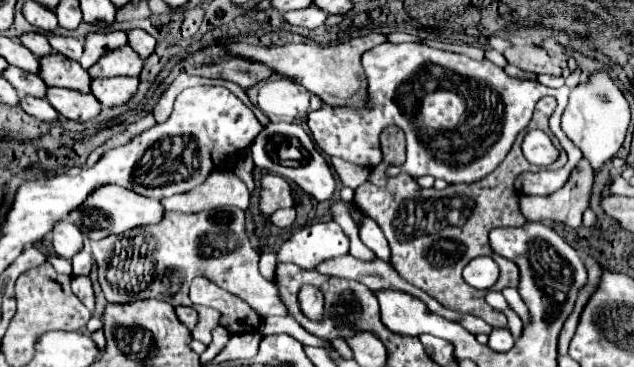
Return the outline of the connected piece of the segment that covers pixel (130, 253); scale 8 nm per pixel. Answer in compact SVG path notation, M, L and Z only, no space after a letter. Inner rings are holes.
M214 171L200 187L162 199L160 203L168 211L162 215L160 223L134 227L132 231L92 241L90 247L98 263L98 281L102 285L106 301L132 303L138 299L154 297L172 305L192 305L188 299L190 281L196 275L204 275L218 287L228 289L230 293L236 293L238 297L248 301L254 309L260 311L262 319L270 315L286 315L286 307L278 299L274 283L260 275L260 255L256 255L244 231L244 211L240 211L242 187L246 185L236 177L236 173ZM216 211L228 215L216 215Z

